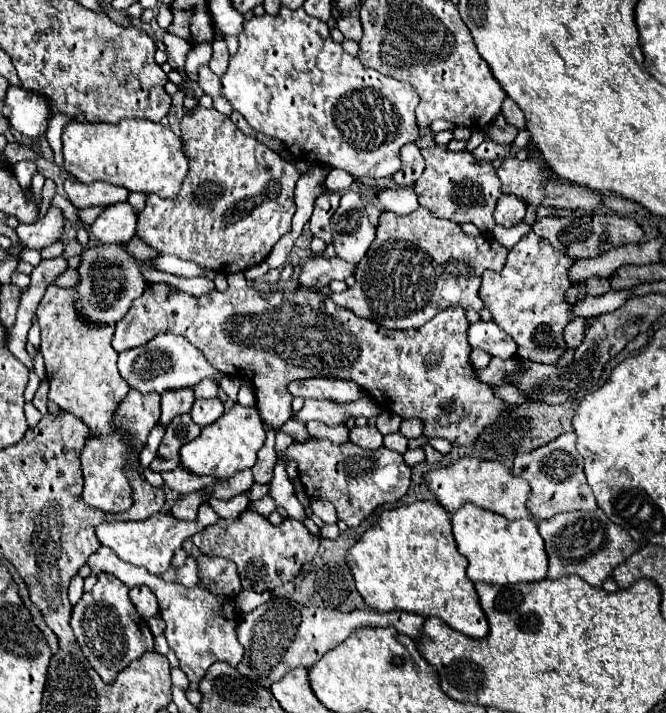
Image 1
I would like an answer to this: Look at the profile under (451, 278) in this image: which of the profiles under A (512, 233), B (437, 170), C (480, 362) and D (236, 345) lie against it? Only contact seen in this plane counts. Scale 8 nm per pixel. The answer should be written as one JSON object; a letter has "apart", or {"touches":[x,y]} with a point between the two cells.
{"A":{"touches":[499,243]},"B":{"touches":[439,217]},"C":"apart","D":{"touches":[387,327]}}

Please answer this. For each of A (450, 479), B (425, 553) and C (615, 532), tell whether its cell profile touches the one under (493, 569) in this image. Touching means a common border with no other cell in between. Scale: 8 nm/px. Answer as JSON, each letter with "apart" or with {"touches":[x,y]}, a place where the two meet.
{"A":{"touches":[490,511]},"B":{"touches":[459,551]},"C":{"touches":[544,547]}}

